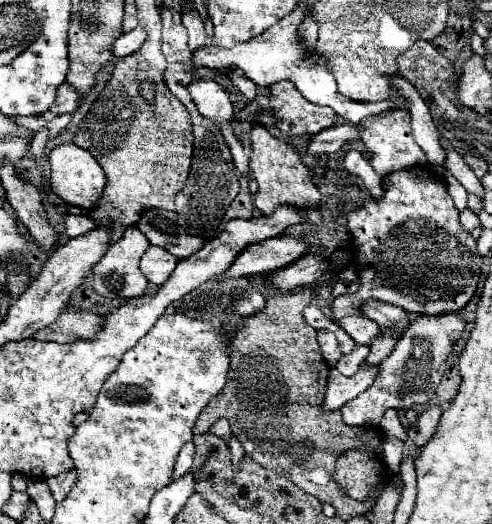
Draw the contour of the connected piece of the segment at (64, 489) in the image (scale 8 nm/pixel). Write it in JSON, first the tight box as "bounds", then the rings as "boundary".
{"bounds":[46,470,78,502],"boundary":[[[70,470],[70,472],[62,472],[62,474],[54,476],[54,478],[48,478],[46,482],[48,482],[48,486],[50,486],[52,494],[54,494],[54,500],[60,502],[60,500],[66,498],[66,494],[68,494],[70,488],[76,484],[76,480],[78,480],[78,478],[76,478],[76,472]]]}

